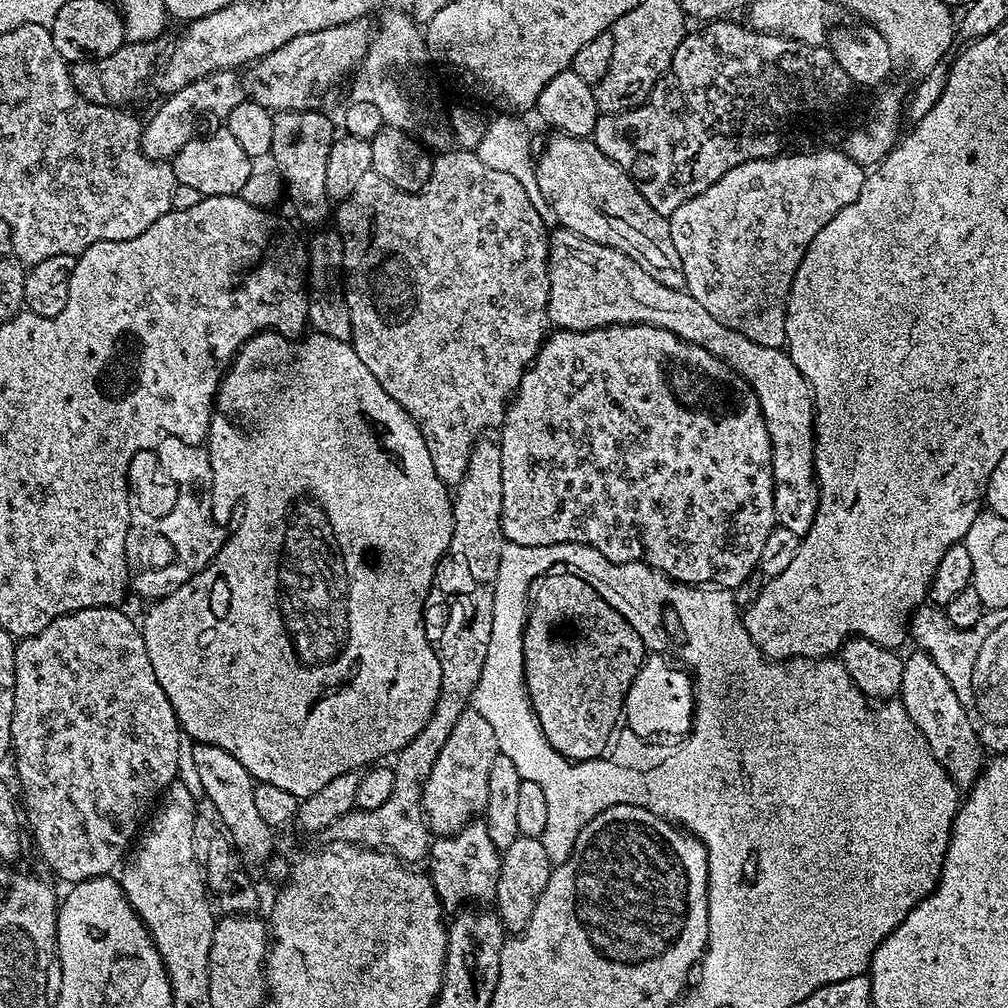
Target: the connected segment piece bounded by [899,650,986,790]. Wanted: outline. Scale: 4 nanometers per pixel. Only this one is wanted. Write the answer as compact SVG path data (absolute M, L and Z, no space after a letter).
M919 650L912 652L905 657L903 685L899 690L900 701L933 756L950 774L956 787L961 790L971 789L986 763L986 749L977 738L969 715L950 686L949 679L942 674L942 670L939 670L928 653Z

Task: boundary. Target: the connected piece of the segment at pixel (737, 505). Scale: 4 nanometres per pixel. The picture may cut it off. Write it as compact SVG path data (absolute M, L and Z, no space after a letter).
M611 324L605 328L594 330L559 330L549 331L544 344L538 350L532 366L524 372L522 382L518 386L515 396L508 402L508 409L504 411L504 423L498 429L498 443L502 454L502 530L507 543L518 546L554 546L555 544L585 544L610 558L615 564L625 564L631 560L643 560L652 568L666 573L672 580L679 584L699 584L701 586L719 586L722 588L739 589L738 586L753 571L759 569L762 558L762 546L766 546L766 538L770 538L772 529L777 527L776 506L774 494L776 490L772 479L772 435L764 421L764 415L760 409L758 398L754 390L739 374L724 360L719 360L710 350L706 350L697 344L686 342L678 334L674 334L665 328L650 326L649 324Z

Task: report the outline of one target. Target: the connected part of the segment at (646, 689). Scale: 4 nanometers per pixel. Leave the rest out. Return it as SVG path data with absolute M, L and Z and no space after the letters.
M649 653L624 700L624 722L637 739L682 738L691 731L695 720L693 677L683 667L674 667L666 660L663 653Z

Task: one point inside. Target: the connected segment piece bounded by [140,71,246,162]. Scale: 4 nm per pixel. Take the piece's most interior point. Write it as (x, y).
(178, 117)

